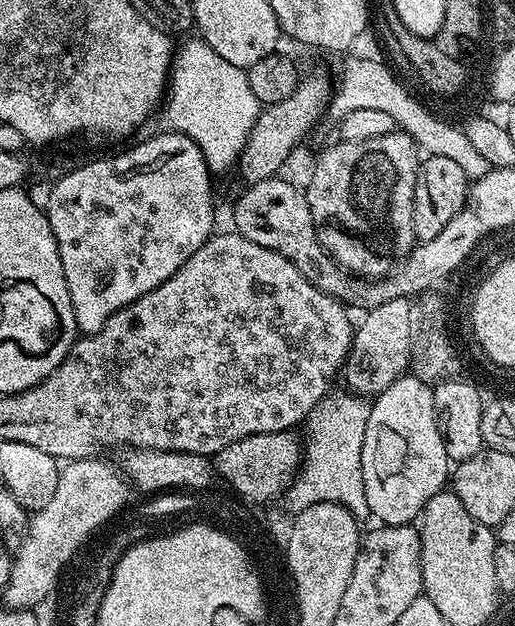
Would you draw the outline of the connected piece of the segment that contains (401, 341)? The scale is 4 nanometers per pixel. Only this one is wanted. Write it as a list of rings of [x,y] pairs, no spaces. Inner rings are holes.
[[[397,298],[388,300],[388,304],[380,304],[380,308],[372,308],[365,311],[362,323],[357,323],[350,340],[350,353],[346,355],[344,363],[344,378],[346,374],[345,389],[351,394],[359,396],[377,396],[388,388],[397,378],[403,377],[410,370],[410,344],[408,335],[412,330],[412,318],[410,322],[410,298]]]

